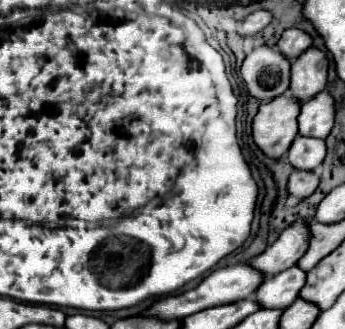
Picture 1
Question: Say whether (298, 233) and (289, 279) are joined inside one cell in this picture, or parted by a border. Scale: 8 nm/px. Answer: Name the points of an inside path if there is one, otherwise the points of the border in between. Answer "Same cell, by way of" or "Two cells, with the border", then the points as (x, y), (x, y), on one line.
Two cells, with the border (263, 277), (275, 276), (276, 274), (280, 274), (280, 272), (288, 270), (288, 268), (291, 268), (292, 266), (296, 265)

